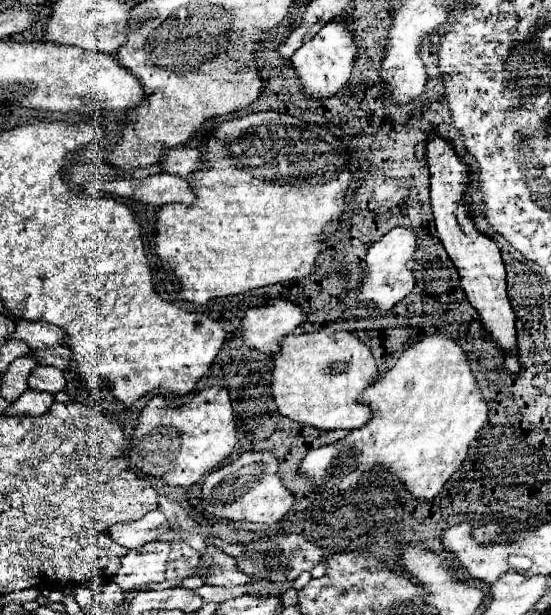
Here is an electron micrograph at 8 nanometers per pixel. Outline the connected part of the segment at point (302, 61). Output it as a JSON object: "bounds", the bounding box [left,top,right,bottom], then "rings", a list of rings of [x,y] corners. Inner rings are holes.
{"bounds":[291,16,357,100],"rings":[[[339,16],[315,34],[307,44],[303,44],[291,58],[291,66],[299,76],[299,84],[309,100],[327,100],[335,96],[349,80],[351,68],[355,64],[357,46],[353,44],[353,34],[347,28],[347,18]]]}

